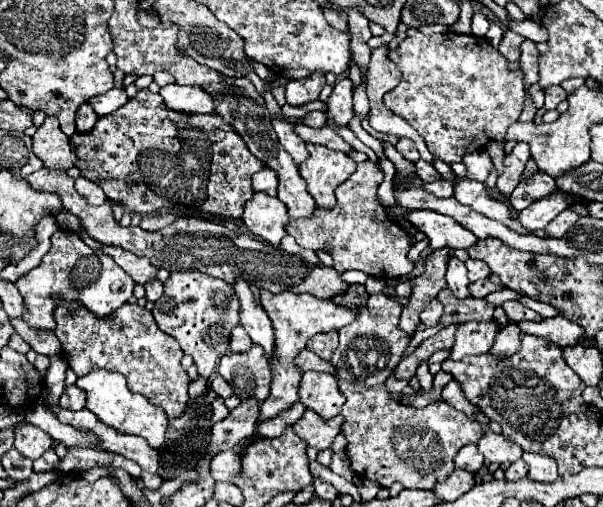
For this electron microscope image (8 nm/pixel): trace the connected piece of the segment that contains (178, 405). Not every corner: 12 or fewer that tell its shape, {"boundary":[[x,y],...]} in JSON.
{"boundary":[[55,305],[77,377],[127,377],[167,419],[185,411],[183,351],[149,309]]}

